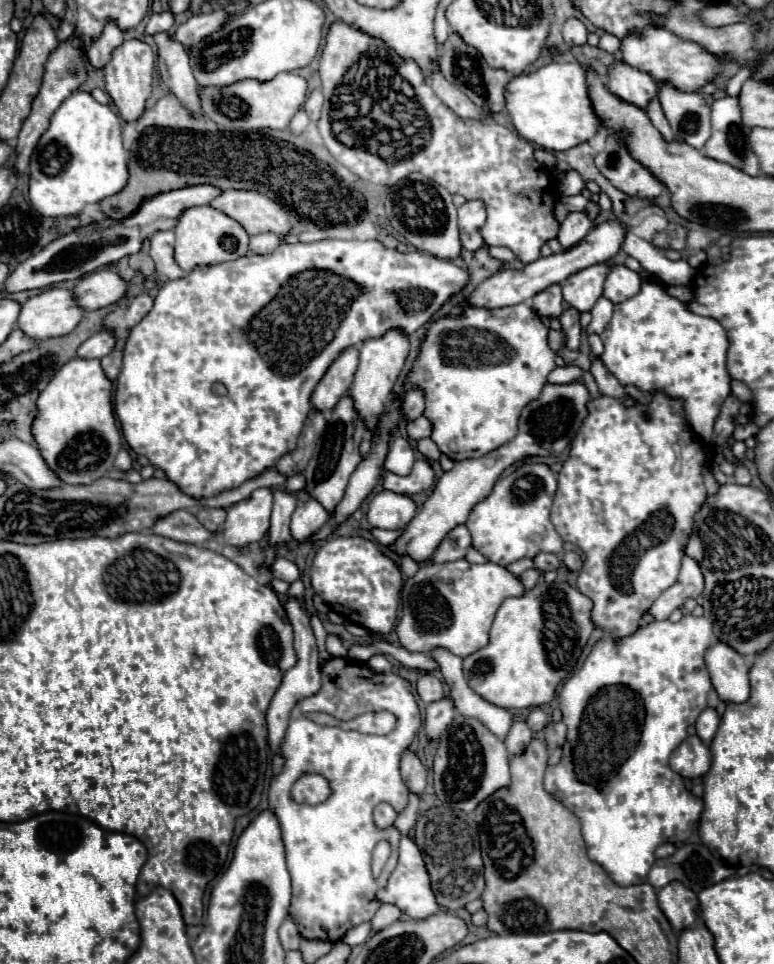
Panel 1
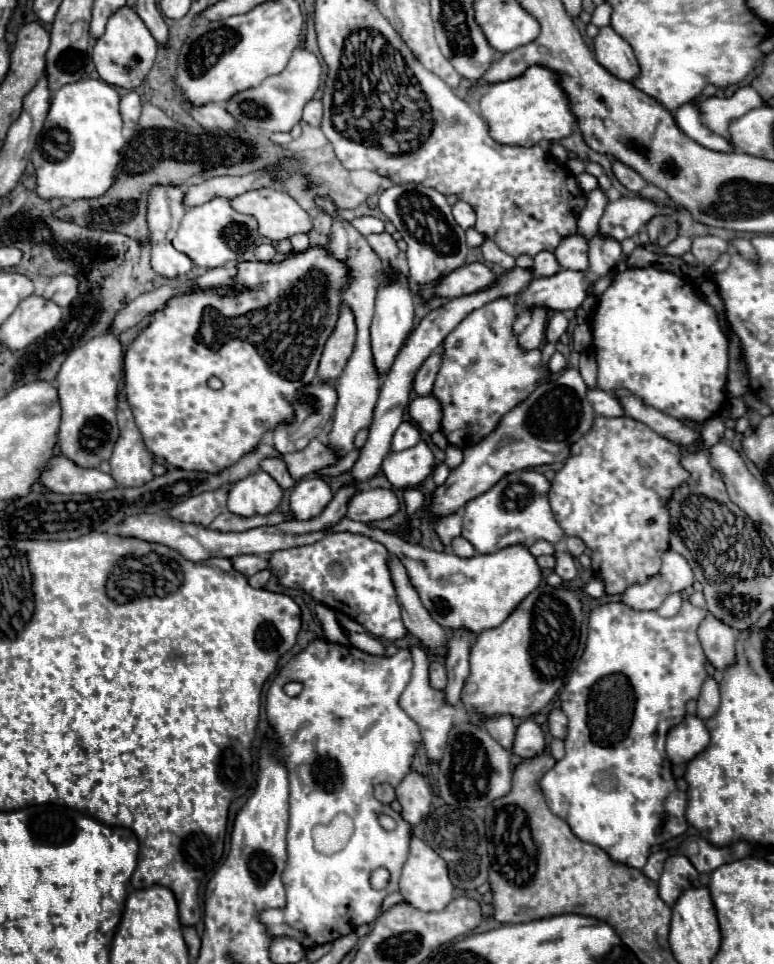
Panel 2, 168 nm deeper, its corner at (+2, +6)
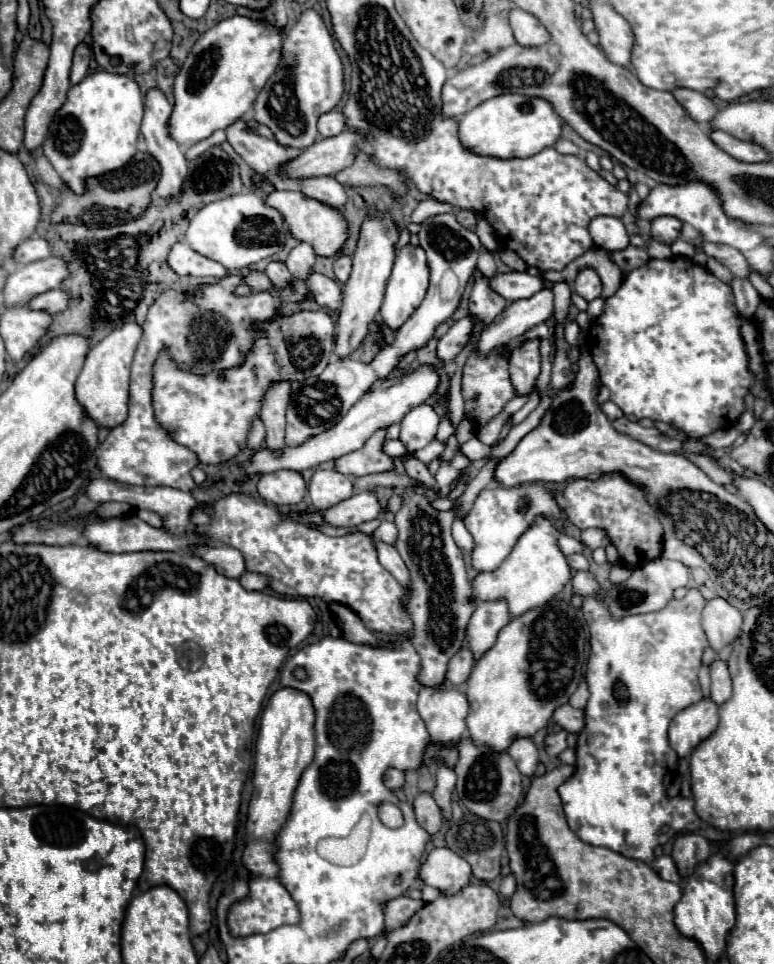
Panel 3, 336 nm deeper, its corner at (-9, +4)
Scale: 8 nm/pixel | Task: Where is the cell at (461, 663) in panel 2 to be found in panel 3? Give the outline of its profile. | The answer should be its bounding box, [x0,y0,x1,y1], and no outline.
[467,600,511,658]

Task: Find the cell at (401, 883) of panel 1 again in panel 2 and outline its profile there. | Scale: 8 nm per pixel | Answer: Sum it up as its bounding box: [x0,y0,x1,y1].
[400,836,454,912]

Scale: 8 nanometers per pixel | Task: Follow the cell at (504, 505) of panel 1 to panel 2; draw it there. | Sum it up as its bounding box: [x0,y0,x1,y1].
[462,468,564,554]

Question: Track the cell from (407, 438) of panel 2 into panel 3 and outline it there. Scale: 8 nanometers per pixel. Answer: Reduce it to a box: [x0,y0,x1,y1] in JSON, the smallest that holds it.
[401,404,439,450]

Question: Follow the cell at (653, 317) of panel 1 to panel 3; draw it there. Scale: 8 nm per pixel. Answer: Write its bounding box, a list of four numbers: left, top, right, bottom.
[587,258,753,438]

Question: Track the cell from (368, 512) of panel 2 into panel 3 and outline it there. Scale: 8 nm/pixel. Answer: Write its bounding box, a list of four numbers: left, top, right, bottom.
[307,490,381,528]

